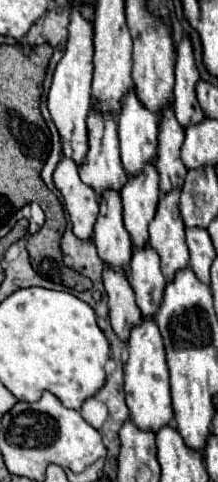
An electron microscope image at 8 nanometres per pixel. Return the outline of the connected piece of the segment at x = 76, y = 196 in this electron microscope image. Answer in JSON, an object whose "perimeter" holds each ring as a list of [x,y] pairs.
{"perimeter":[[[61,158],[61,162],[55,168],[53,182],[57,190],[63,194],[65,208],[73,224],[73,234],[79,240],[89,240],[93,236],[93,226],[97,222],[97,212],[99,212],[99,202],[95,192],[81,182],[77,164],[69,158]]]}

